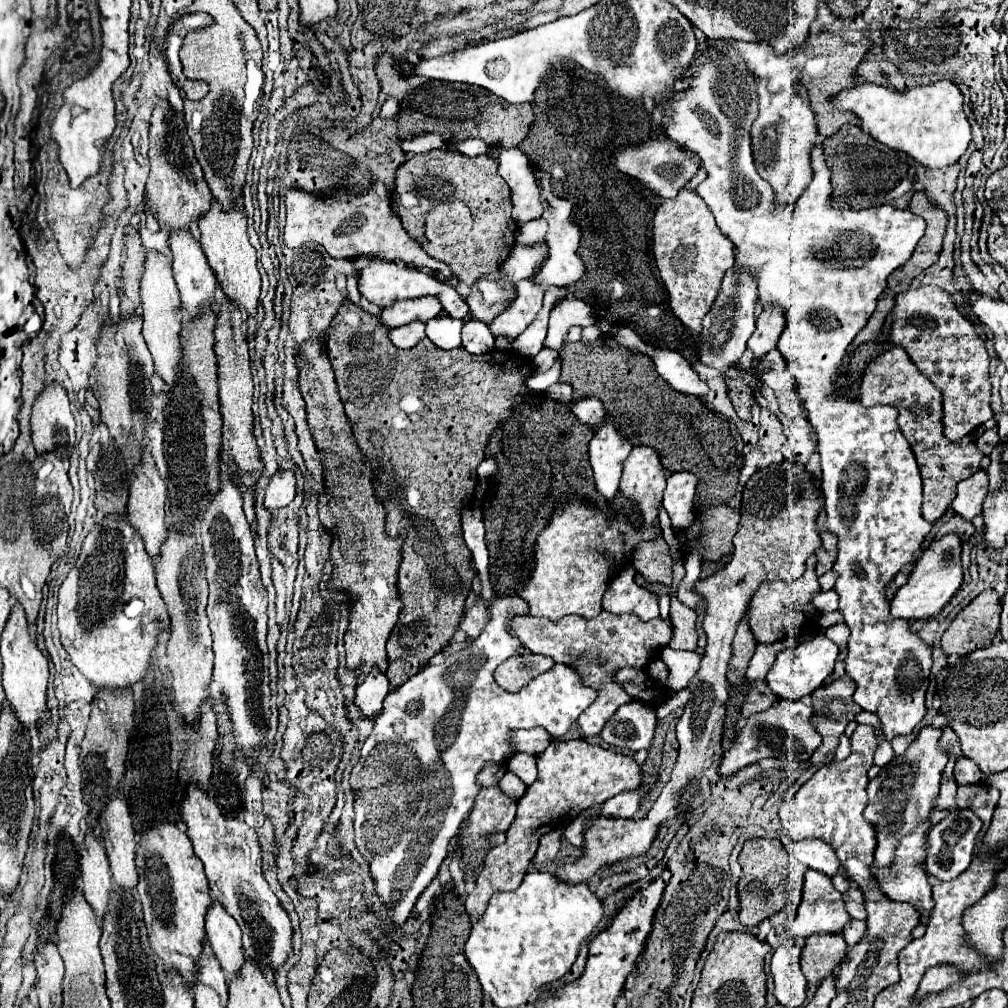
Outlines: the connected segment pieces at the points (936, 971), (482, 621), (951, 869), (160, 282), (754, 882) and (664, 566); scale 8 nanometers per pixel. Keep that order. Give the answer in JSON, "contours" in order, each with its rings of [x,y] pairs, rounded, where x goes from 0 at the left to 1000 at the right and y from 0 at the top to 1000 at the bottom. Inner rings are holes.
{"contours":[[[[926,959],[918,965],[914,977],[912,977],[912,985],[926,985],[926,983],[936,983],[939,981],[943,975],[947,975],[947,971],[951,969],[951,963],[947,963],[947,959]]],[[[471,596],[471,600],[459,608],[455,622],[461,626],[463,634],[473,634],[481,624],[483,616],[485,616],[485,606],[481,604],[479,596]]],[[[945,805],[934,816],[926,818],[920,828],[920,848],[918,848],[918,864],[920,868],[930,870],[932,874],[943,874],[951,870],[963,858],[963,846],[967,840],[969,826],[973,824],[975,816],[963,805]]],[[[148,249],[142,261],[144,269],[140,275],[140,307],[142,307],[142,334],[148,342],[148,348],[154,358],[154,368],[156,372],[162,374],[164,380],[172,382],[174,380],[174,364],[178,362],[180,356],[180,340],[178,340],[178,328],[180,328],[180,297],[178,289],[172,277],[170,269],[170,259],[158,251],[158,249]]],[[[749,830],[749,832],[739,834],[739,838],[733,846],[733,856],[737,862],[733,876],[731,876],[733,894],[735,894],[733,912],[739,920],[749,920],[757,912],[769,908],[771,904],[775,904],[779,900],[779,886],[785,882],[783,864],[781,864],[783,848],[771,832]]],[[[652,533],[650,537],[638,537],[628,547],[628,563],[632,568],[638,570],[642,578],[666,580],[666,570],[668,570],[666,561],[668,553],[658,533]]]]}

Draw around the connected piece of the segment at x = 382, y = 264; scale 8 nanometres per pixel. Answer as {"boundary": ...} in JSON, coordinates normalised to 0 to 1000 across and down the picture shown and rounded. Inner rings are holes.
{"boundary":[[[368,259],[354,273],[358,295],[376,305],[386,305],[394,297],[428,293],[430,283],[428,271],[402,265],[398,259]]]}

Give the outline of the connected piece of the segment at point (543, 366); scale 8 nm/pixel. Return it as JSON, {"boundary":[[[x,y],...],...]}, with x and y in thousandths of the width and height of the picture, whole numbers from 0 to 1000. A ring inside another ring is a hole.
{"boundary":[[[537,346],[529,356],[527,356],[527,360],[529,360],[529,366],[533,366],[533,368],[543,368],[545,364],[549,364],[549,360],[551,360],[551,356],[555,354],[555,350],[551,348],[551,346]]]}

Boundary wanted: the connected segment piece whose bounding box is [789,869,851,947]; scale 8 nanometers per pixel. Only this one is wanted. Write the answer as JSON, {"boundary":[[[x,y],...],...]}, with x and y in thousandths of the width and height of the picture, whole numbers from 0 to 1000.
{"boundary":[[[801,862],[799,876],[797,876],[797,894],[795,894],[795,900],[793,900],[791,908],[787,912],[783,912],[783,920],[785,920],[785,924],[789,928],[791,938],[797,939],[799,932],[803,928],[807,928],[807,926],[832,926],[842,912],[844,912],[844,908],[838,902],[836,888],[826,880],[824,870],[809,864],[809,862]]]}

